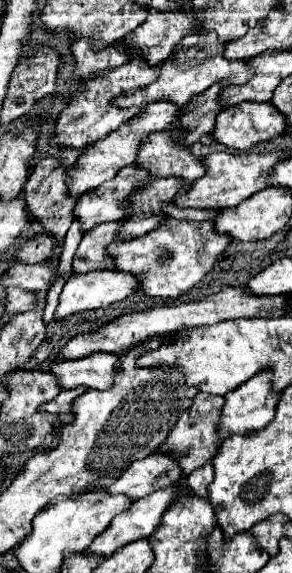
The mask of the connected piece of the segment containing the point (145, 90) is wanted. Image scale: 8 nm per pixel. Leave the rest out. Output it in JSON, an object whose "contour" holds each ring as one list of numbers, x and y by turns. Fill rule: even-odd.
{"contour":[[187,35,181,39,169,59,161,63,159,77,135,91,129,91,125,95,119,95,113,99,117,107,141,107,151,101,171,101,179,109,185,107,195,95,203,93,209,89,213,83,223,83,223,85,241,85,249,81,249,67,245,67,245,61,241,63,229,63,227,59,221,59,221,47,223,43,217,39,217,35]]}

